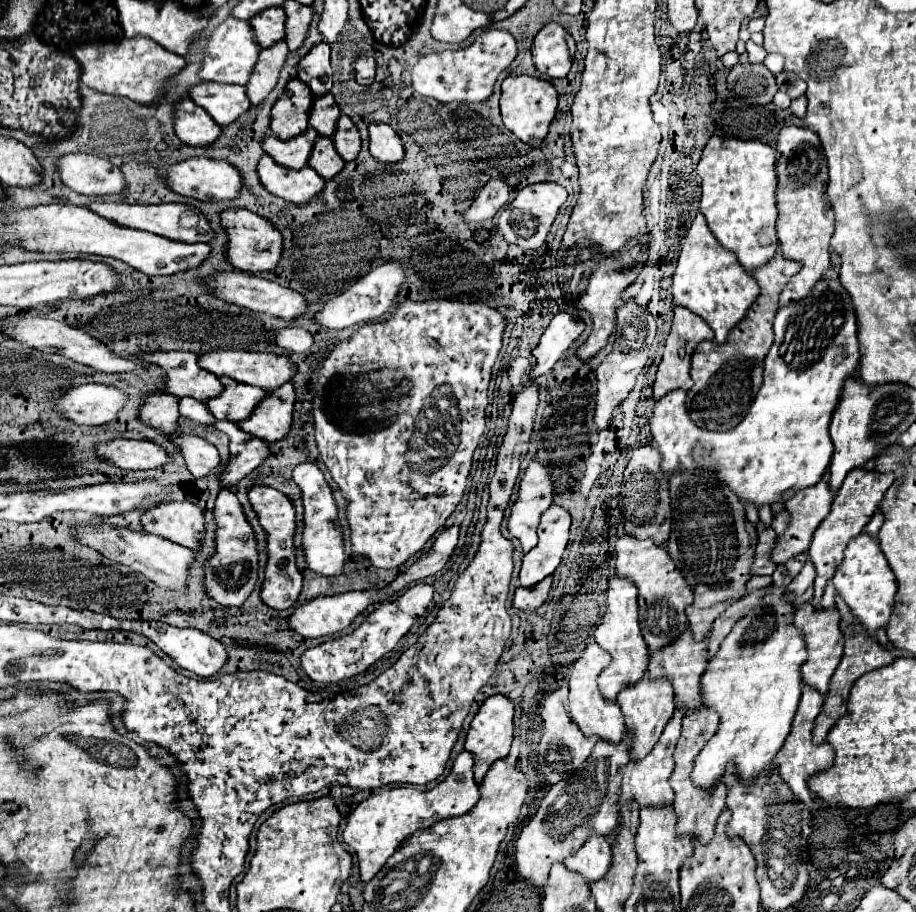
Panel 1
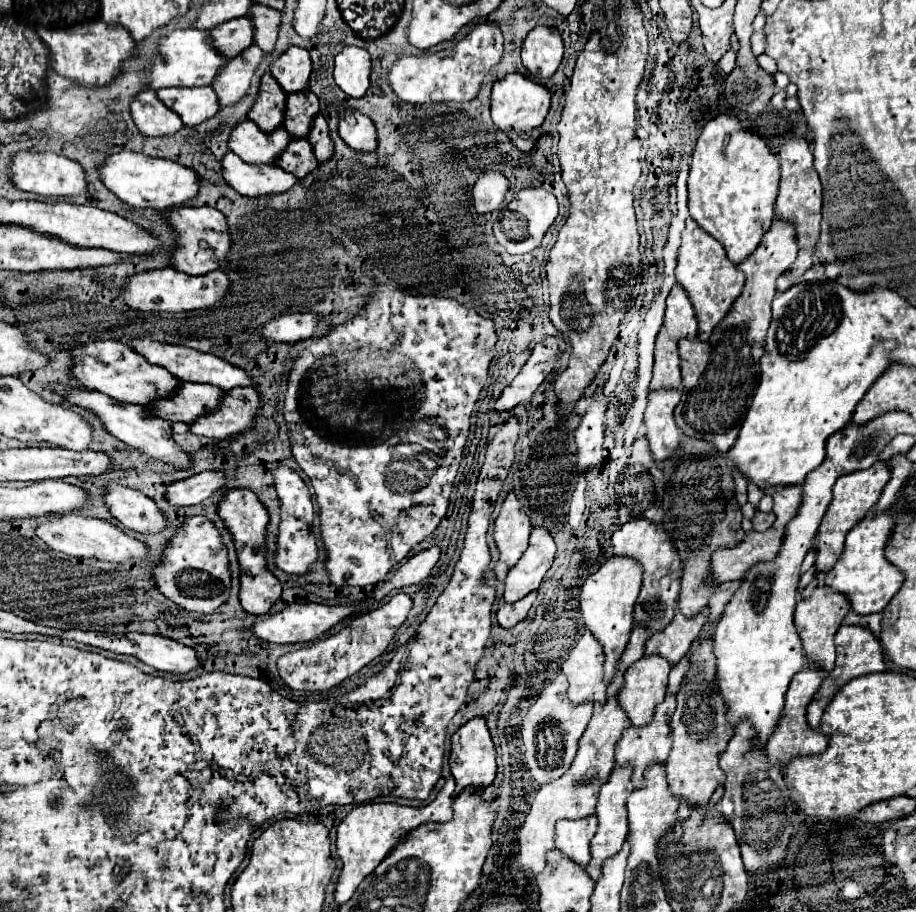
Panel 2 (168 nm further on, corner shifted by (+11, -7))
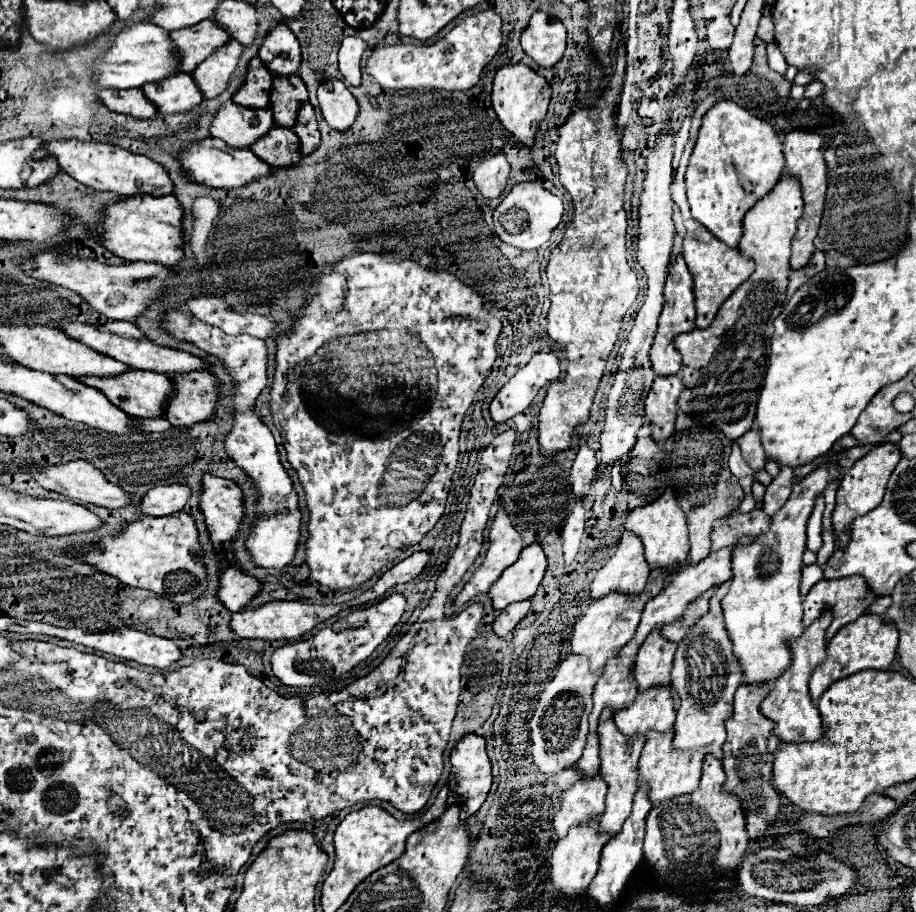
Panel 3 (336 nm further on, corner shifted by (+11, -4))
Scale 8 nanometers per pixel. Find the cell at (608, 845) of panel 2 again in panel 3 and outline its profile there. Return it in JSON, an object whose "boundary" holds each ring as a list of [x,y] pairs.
{"boundary":[[[606,707],[600,715],[600,725],[598,725],[598,735],[600,735],[600,771],[604,775],[604,781],[608,783],[608,795],[606,795],[606,811],[602,815],[600,821],[600,831],[606,831],[612,835],[616,835],[616,831],[620,831],[622,823],[626,821],[626,817],[632,811],[632,801],[634,801],[634,793],[638,789],[638,759],[644,747],[644,735],[634,735],[634,737],[626,737],[620,731],[616,731],[614,725],[614,713],[610,707]]]}

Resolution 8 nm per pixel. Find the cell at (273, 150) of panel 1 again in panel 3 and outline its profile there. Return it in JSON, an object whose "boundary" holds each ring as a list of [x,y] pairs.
{"boundary":[[[226,101],[218,107],[210,135],[222,139],[230,147],[250,147],[260,135],[268,133],[274,127],[272,111],[242,107],[234,101]]]}

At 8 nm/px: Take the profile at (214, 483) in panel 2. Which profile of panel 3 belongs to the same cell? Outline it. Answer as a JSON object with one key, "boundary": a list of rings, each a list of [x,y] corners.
{"boundary":[[[166,485],[166,487],[154,487],[150,489],[142,501],[140,511],[146,517],[162,517],[180,511],[186,501],[190,499],[190,489],[184,485]]]}

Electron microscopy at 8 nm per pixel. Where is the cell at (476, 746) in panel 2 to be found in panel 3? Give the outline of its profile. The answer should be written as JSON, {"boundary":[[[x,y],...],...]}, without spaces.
{"boundary":[[[474,733],[466,735],[452,749],[450,761],[452,761],[452,771],[448,777],[448,787],[450,787],[450,793],[456,795],[460,801],[460,809],[462,809],[460,819],[466,821],[468,817],[472,817],[482,807],[482,803],[486,801],[486,795],[490,791],[490,785],[492,785],[492,767],[490,767],[488,755],[486,755],[486,741]]]}

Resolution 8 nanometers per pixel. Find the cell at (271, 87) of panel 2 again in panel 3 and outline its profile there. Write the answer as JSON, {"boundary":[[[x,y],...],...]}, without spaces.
{"boundary":[[[254,57],[248,63],[244,85],[232,95],[232,99],[244,107],[268,107],[270,87],[272,87],[272,73],[268,71],[268,67],[264,67],[260,57]]]}

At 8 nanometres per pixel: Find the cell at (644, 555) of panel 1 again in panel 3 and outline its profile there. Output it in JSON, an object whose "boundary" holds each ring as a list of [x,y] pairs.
{"boundary":[[[670,487],[656,501],[632,509],[630,515],[626,517],[624,529],[640,535],[646,549],[646,561],[650,563],[650,567],[674,567],[688,559],[688,551],[690,551],[688,523]]]}

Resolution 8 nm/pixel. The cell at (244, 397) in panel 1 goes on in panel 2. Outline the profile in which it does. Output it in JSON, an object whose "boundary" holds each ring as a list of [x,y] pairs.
{"boundary":[[[182,382],[180,390],[160,402],[150,404],[152,414],[160,414],[162,418],[168,418],[170,422],[186,422],[192,424],[196,418],[210,414],[220,406],[224,398],[224,390],[208,384],[192,384],[192,382]]]}

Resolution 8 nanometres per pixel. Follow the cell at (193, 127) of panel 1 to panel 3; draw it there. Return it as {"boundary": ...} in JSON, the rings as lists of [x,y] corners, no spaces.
{"boundary":[[[98,89],[96,91],[98,101],[102,101],[110,111],[118,111],[124,115],[132,115],[136,119],[152,119],[156,117],[156,109],[152,109],[148,99],[144,99],[142,89],[124,89],[124,91],[112,91],[112,89]]]}

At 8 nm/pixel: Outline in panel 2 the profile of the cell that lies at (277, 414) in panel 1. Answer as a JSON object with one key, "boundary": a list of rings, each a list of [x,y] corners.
{"boundary":[[[232,388],[212,414],[206,414],[190,424],[190,432],[218,440],[244,434],[246,430],[254,428],[260,408],[262,398],[256,388]]]}

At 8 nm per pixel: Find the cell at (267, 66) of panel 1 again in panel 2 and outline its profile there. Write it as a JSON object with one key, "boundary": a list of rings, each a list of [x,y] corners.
{"boundary":[[[250,46],[248,50],[244,50],[244,54],[228,60],[228,66],[220,70],[216,82],[212,84],[222,106],[232,106],[246,96],[256,66],[260,66],[262,60],[264,52],[260,50],[260,46]]]}

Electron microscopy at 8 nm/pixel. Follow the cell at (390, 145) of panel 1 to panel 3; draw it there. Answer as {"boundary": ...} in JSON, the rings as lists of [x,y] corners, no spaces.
{"boundary":[[[324,79],[318,87],[318,103],[326,123],[336,131],[346,131],[354,123],[358,103],[340,79]]]}

